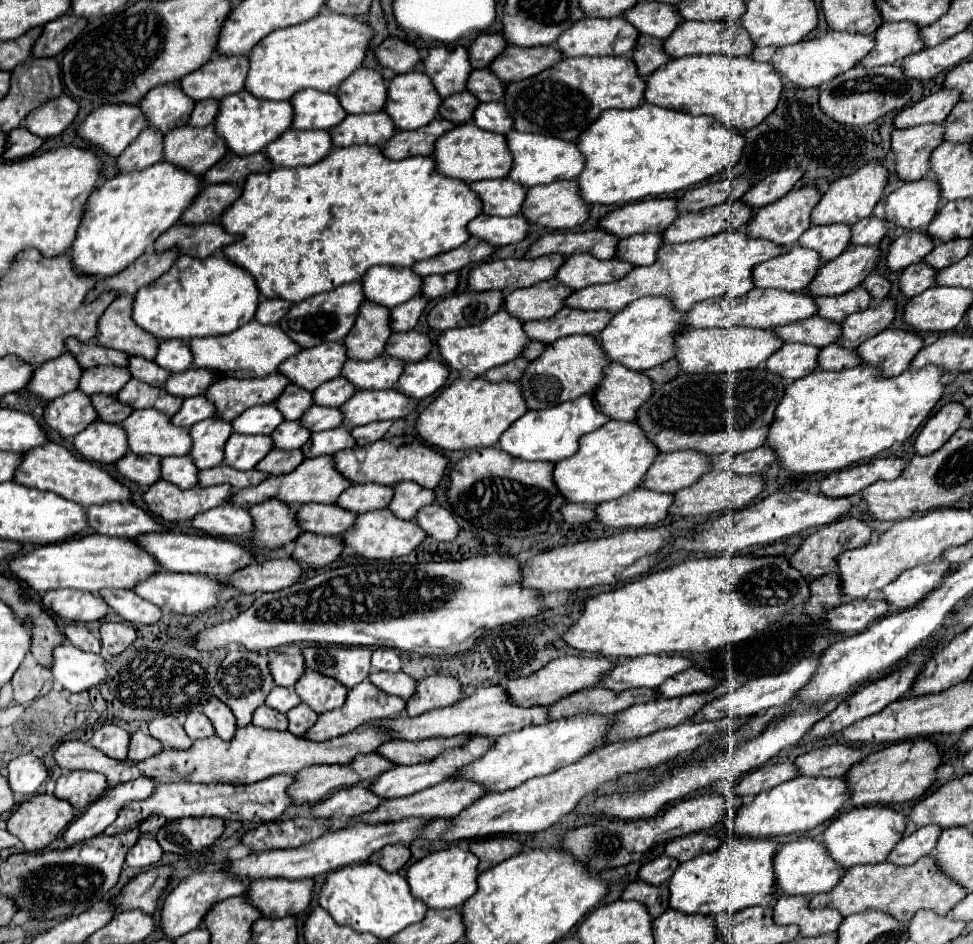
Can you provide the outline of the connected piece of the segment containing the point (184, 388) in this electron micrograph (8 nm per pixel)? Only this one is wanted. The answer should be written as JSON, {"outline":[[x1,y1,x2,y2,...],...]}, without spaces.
{"outline":[[189,368,185,372,179,374,171,374,171,378,167,378,165,390,171,396,179,396,179,398,191,398,191,396,199,396,207,390,209,384,213,384,215,380,219,380,221,376,211,372,211,370,199,370,199,368]]}

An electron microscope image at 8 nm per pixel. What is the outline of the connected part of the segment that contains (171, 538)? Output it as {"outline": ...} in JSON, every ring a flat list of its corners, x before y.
{"outline":[[149,532,135,536,135,544,139,548,151,552,155,556,155,562,161,570,167,572,187,572,187,574,205,574,205,576,229,576,239,568,245,568,247,564,255,562,249,548,237,546,223,538,211,538,211,536,193,536,193,534,181,534,181,532]]}

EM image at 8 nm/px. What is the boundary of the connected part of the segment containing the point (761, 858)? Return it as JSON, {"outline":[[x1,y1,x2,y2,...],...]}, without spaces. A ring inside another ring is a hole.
{"outline":[[731,840,723,842,717,850,703,856,695,856,677,866,675,874,667,882,669,908,683,914,717,916,721,912,735,914,749,906,767,906,773,896,773,854,777,850,775,840]]}

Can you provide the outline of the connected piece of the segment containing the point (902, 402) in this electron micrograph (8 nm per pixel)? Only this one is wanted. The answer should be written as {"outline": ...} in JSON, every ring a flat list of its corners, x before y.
{"outline":[[857,366,841,372,821,372,815,370,795,382,791,382,783,400,775,410,775,418,769,426,767,442,775,452,777,464,789,472,799,474,815,474,815,472,835,472,857,462,869,460,879,452,887,450,895,442,907,440,917,426,931,414,933,406,943,396,943,372,937,366,927,366,921,370,905,370,893,378,881,378,875,368]]}

